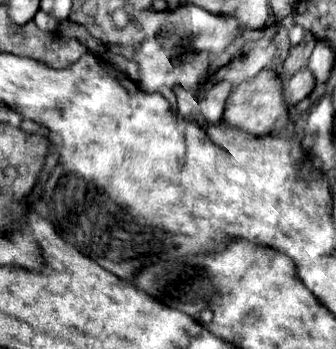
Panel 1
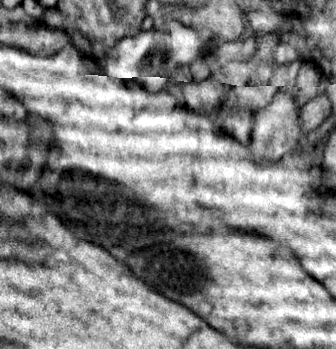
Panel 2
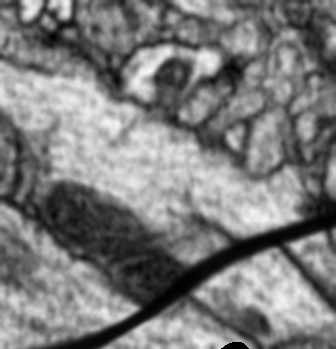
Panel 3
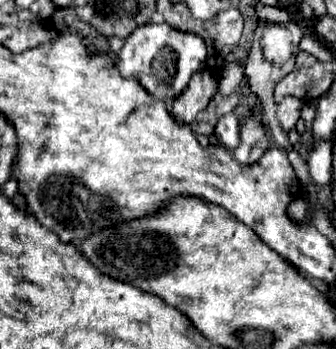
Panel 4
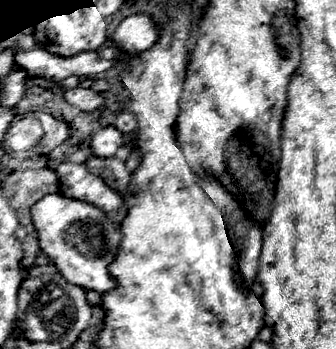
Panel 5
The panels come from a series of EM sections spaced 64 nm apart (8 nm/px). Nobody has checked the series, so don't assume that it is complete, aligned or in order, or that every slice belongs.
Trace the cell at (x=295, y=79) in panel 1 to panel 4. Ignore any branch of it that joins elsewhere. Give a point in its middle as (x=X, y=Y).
(x=290, y=111)

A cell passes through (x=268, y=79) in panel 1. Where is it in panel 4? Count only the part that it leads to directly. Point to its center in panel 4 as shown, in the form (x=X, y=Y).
(x=255, y=140)

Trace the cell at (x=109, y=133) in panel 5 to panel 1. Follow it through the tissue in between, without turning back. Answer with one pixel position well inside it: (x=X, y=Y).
(x=211, y=105)

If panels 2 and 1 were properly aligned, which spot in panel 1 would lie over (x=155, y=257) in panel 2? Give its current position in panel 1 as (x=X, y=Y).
(x=144, y=268)

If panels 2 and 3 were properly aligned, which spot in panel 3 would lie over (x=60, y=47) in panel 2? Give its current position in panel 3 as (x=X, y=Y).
(x=77, y=62)

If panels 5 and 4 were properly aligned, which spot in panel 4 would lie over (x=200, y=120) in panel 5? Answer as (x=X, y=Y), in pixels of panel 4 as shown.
(x=197, y=223)

